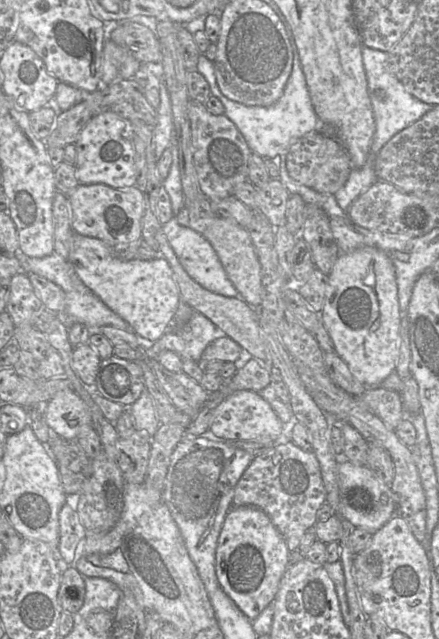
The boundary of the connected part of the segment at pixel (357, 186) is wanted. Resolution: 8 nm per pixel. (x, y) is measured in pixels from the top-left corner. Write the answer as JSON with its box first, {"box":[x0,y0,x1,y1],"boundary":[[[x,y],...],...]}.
{"box":[335,162,377,212],"boundary":[[[367,162],[360,168],[352,168],[344,186],[335,193],[340,208],[348,212],[349,207],[357,197],[377,180],[373,162]]]}

